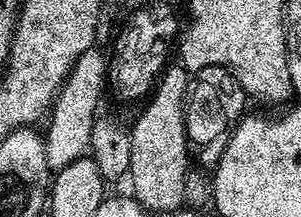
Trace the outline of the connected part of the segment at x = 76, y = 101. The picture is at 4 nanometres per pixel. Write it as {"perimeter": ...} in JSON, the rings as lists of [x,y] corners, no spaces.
{"perimeter":[[[99,47],[87,49],[74,63],[70,75],[60,88],[59,95],[52,102],[50,116],[47,118],[46,159],[53,170],[58,171],[89,152],[92,143],[92,128],[98,116],[96,108],[100,105],[100,96],[109,84],[109,58]]]}

